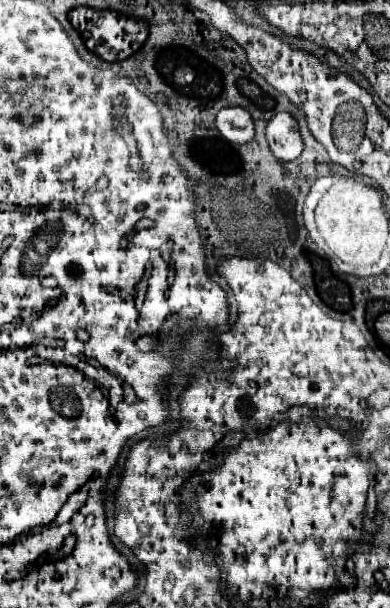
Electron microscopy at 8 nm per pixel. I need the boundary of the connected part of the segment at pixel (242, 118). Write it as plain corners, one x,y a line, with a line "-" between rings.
224,108
218,112
214,126
230,144
246,144
254,136
252,116
244,108

